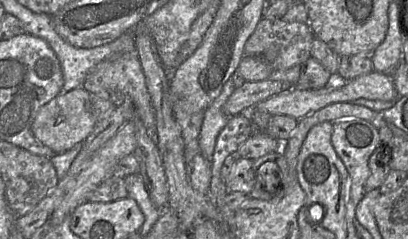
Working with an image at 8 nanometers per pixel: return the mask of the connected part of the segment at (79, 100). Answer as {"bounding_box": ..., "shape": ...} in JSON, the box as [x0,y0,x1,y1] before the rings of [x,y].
{"bounding_box":[31,87,96,154],"shape":[[[78,87],[67,93],[60,93],[42,106],[31,125],[34,138],[56,154],[69,151],[82,143],[96,124],[86,109],[89,97],[89,92],[82,87]]]}

